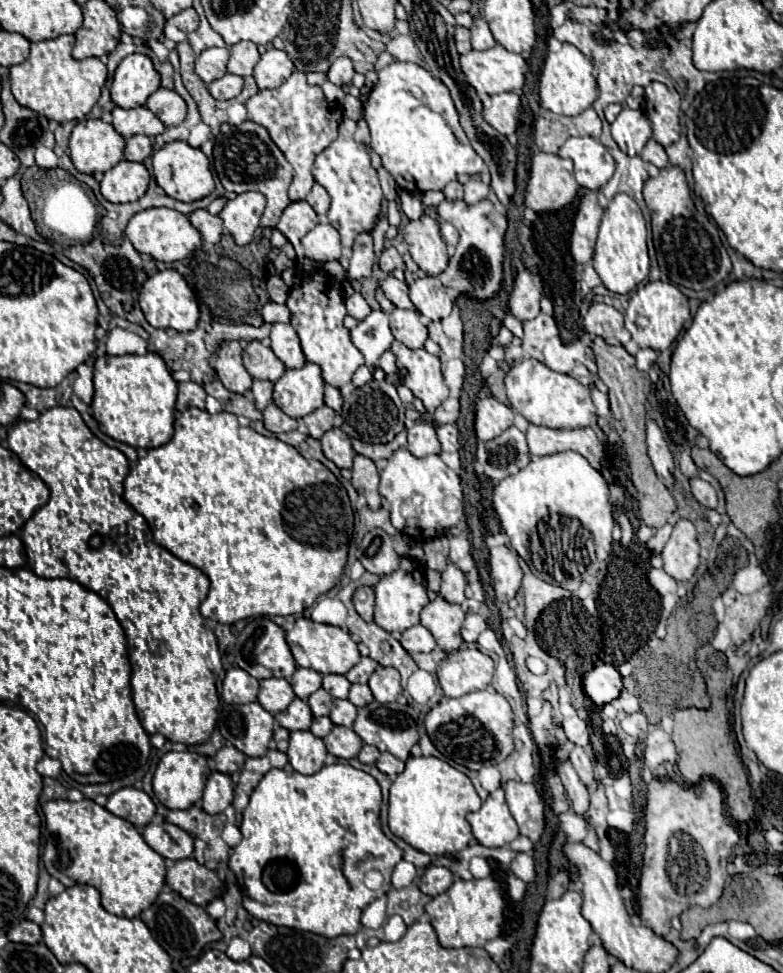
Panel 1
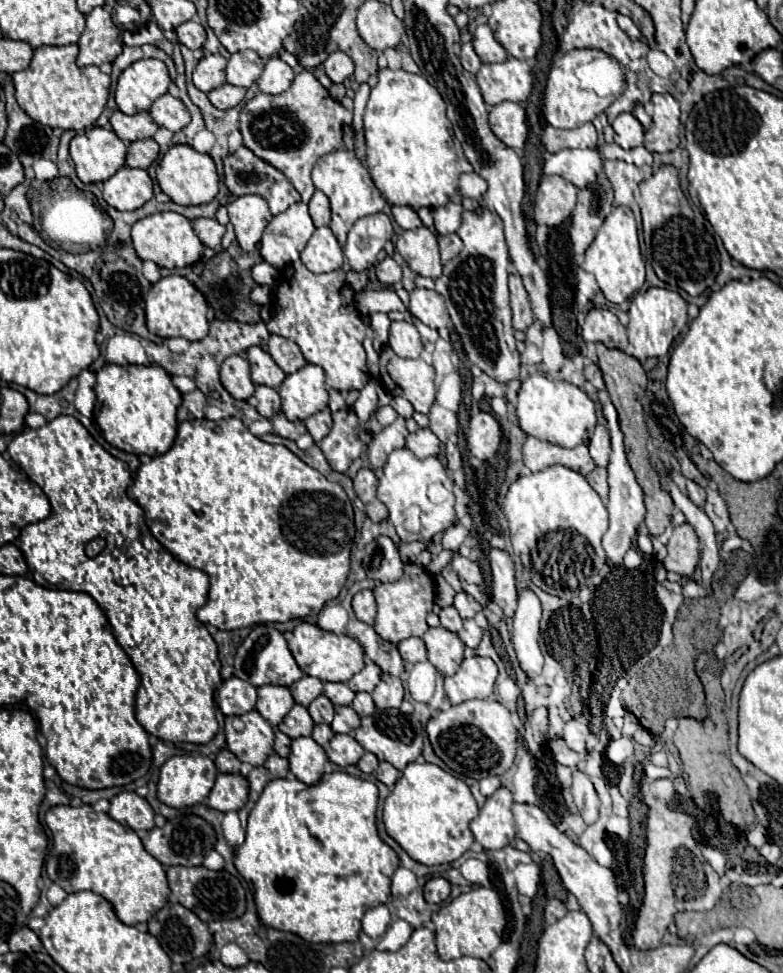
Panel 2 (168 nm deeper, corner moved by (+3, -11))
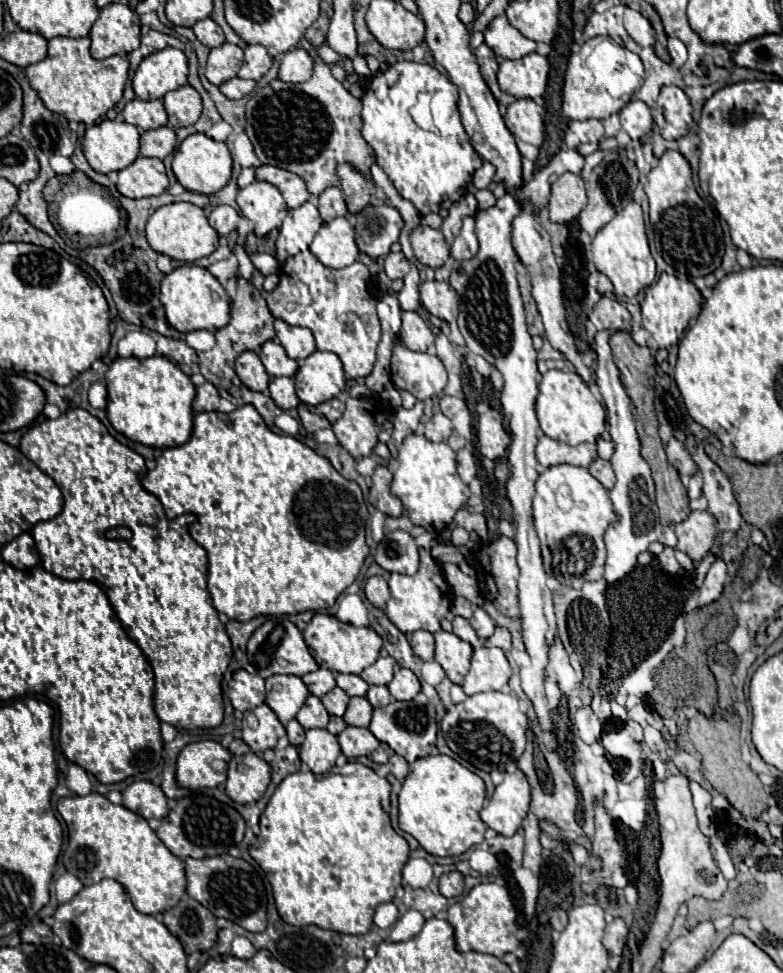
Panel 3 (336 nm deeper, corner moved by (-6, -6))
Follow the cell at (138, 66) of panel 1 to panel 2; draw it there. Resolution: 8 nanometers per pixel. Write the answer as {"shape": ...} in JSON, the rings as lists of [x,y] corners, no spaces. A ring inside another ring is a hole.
{"shape":[[[159,59],[135,61],[117,81],[115,101],[119,111],[127,115],[149,111],[151,103],[167,93],[169,83],[171,79],[167,75],[167,67]]]}

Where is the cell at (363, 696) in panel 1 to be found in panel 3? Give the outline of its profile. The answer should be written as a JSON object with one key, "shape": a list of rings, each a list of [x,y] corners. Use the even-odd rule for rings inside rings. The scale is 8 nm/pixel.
{"shape":[[[370,686],[366,698],[368,698],[368,702],[374,708],[382,708],[382,706],[388,706],[390,704],[390,692],[388,692],[386,686]]]}

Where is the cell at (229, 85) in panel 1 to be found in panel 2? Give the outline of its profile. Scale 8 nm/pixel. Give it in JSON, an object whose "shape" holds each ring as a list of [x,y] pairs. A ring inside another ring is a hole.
{"shape":[[[225,83],[225,85],[217,87],[217,89],[213,89],[207,97],[209,97],[209,101],[211,101],[217,109],[231,109],[231,107],[237,107],[237,105],[243,101],[245,89]]]}

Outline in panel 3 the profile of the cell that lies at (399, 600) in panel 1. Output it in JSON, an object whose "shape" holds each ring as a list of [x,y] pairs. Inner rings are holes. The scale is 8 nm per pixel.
{"shape":[[[420,550],[420,570],[414,576],[404,574],[390,574],[390,590],[392,596],[386,606],[386,616],[402,630],[404,634],[412,634],[416,630],[428,630],[428,632],[440,632],[440,620],[450,610],[450,596],[448,596],[448,584],[444,580],[440,564],[430,556],[430,550]]]}

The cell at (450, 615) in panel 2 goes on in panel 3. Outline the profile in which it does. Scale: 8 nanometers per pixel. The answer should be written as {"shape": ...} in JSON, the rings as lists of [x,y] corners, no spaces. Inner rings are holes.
{"shape":[[[456,616],[452,624],[454,624],[454,634],[456,634],[460,640],[464,640],[464,642],[468,642],[468,644],[472,644],[472,646],[478,644],[478,634],[476,634],[476,630],[470,626],[468,620]]]}

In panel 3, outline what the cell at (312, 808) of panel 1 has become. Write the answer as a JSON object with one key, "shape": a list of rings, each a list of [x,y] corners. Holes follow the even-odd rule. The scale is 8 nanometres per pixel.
{"shape":[[[346,762],[326,776],[294,772],[282,780],[260,818],[260,834],[250,846],[250,856],[266,872],[284,922],[292,926],[316,924],[342,934],[370,930],[376,906],[394,898],[408,860],[408,842],[394,832],[388,810],[382,806],[382,796],[388,794],[390,782],[360,762]]]}

